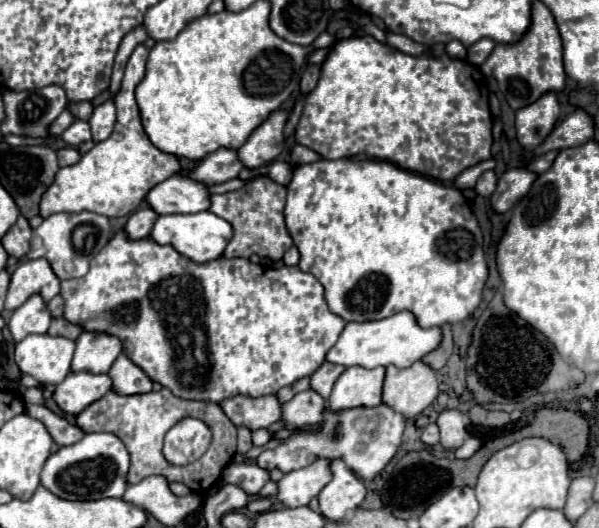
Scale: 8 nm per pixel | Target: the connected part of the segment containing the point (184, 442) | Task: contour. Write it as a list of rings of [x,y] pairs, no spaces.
[[[183,418],[167,432],[163,454],[171,464],[191,464],[203,456],[203,452],[209,448],[209,442],[211,430],[205,422],[195,418]]]

